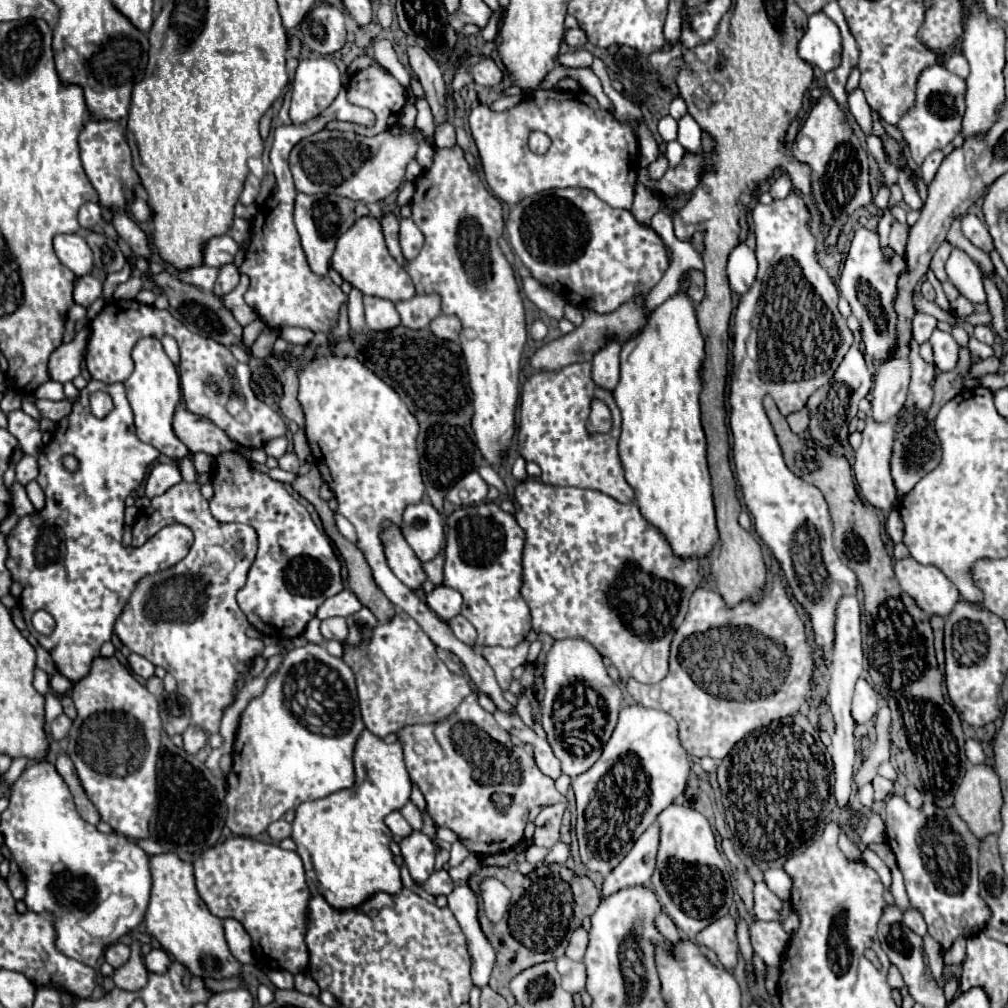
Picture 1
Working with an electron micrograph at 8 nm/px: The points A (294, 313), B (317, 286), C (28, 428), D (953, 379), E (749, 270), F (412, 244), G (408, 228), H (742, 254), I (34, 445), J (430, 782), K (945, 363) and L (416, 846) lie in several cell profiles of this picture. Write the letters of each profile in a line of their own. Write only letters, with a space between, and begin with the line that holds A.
A B
C I
D
E H
F G
J
K
L

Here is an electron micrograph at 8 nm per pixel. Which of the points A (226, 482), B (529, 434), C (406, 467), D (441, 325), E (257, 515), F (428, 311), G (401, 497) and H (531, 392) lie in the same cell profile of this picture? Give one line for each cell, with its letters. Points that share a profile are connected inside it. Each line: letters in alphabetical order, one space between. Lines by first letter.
A E
B H
C G
D
F

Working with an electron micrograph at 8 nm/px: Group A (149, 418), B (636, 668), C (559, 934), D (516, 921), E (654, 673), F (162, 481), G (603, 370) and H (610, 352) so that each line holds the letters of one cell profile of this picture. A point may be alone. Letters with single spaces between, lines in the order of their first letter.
A
B E
C D
F
G H

